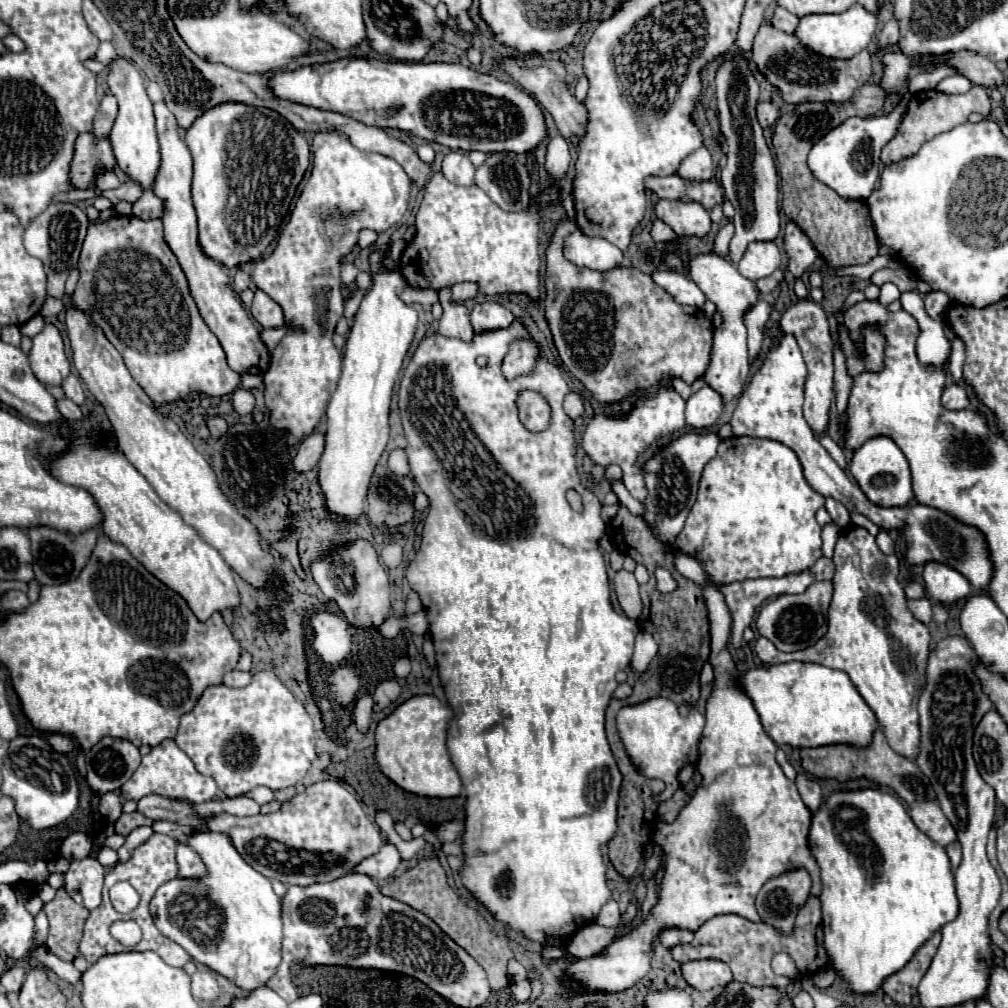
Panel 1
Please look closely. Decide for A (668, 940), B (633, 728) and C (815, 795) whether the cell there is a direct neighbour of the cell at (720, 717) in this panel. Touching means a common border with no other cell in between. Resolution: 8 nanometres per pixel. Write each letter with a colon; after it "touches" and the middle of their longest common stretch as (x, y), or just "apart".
A: touches (677, 927)
B: touches (700, 739)
C: touches (801, 797)

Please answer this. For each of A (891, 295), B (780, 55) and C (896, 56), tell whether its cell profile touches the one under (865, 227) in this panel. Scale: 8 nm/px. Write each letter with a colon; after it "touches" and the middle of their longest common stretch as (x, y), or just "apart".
A: apart
B: touches (829, 100)
C: touches (882, 88)

